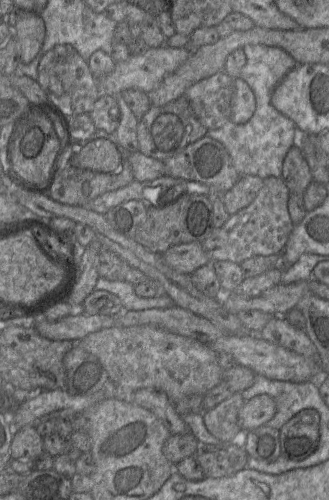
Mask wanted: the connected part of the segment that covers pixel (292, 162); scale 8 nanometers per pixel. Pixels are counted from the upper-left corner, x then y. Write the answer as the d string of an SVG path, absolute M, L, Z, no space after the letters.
M295 144L287 152L283 161L281 178L291 193L302 195L313 181L308 163L298 144Z

